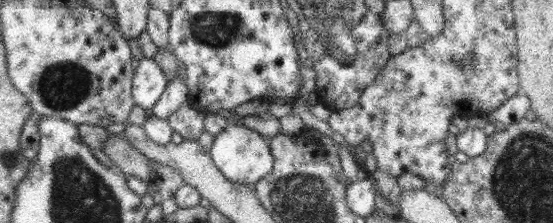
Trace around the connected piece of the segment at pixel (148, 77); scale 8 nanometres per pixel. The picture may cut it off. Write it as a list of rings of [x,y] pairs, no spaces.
[[[152,58],[141,59],[132,79],[134,105],[139,105],[144,110],[152,109],[165,91],[167,82],[163,70]]]

